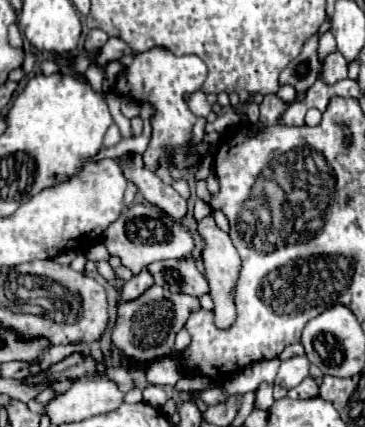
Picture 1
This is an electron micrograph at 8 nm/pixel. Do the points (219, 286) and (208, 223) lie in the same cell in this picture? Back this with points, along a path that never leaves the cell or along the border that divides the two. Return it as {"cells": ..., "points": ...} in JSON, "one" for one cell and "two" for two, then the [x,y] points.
{"cells":"one","points":[[215,255]]}

